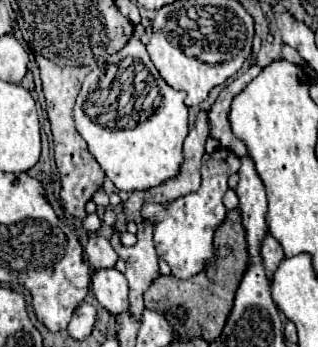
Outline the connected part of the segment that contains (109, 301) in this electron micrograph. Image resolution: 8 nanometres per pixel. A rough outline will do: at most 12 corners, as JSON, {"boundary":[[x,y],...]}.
{"boundary":[[117,269],[93,271],[93,293],[111,315],[127,313],[127,279]]}

